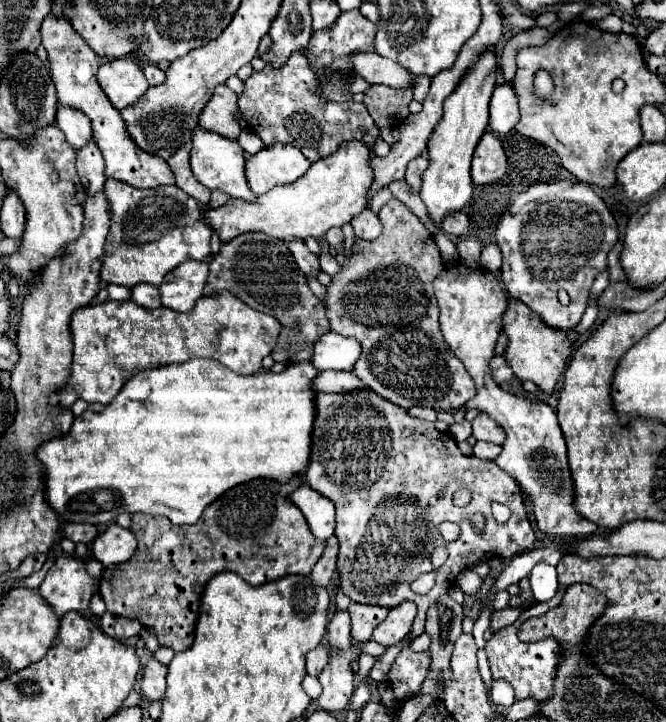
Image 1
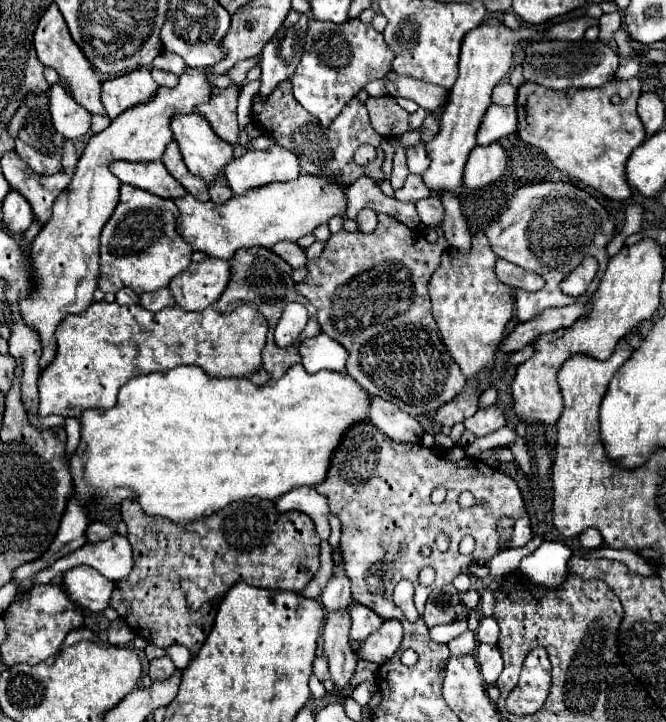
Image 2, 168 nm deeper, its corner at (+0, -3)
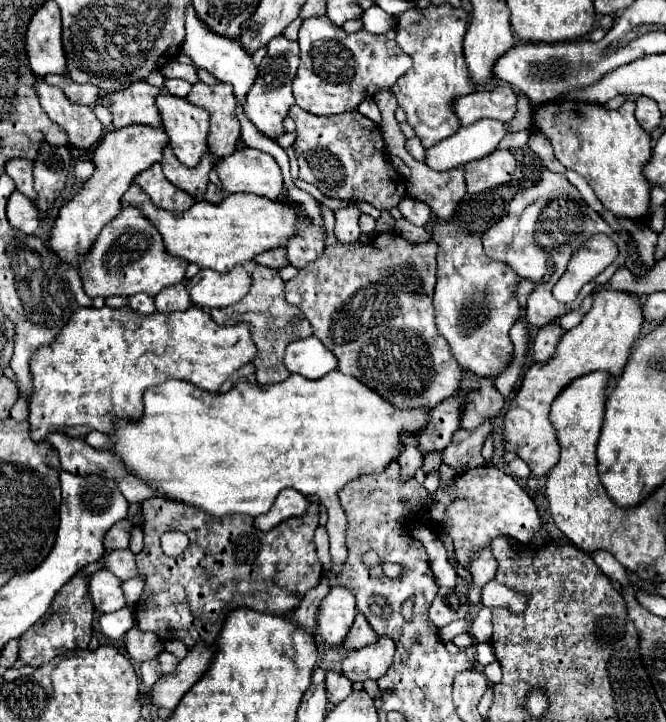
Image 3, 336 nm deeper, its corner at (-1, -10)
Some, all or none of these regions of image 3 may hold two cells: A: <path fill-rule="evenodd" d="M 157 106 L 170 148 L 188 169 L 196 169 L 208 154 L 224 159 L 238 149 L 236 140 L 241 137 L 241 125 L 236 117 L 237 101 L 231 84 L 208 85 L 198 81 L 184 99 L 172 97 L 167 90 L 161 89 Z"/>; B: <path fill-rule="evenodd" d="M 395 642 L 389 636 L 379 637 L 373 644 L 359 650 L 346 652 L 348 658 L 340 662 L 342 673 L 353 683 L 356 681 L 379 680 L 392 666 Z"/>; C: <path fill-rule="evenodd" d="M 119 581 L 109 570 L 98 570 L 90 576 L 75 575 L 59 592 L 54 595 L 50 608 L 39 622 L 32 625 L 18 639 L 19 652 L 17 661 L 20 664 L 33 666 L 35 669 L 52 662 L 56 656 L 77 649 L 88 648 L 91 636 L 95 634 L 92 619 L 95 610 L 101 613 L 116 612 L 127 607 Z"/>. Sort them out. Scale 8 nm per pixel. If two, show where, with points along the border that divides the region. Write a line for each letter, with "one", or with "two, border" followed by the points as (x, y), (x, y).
A: two, border (185, 98), (202, 107), (208, 114), (209, 130), (206, 139), (207, 148), (211, 153)
B: one
C: two, border (88, 576), (86, 589), (95, 609)

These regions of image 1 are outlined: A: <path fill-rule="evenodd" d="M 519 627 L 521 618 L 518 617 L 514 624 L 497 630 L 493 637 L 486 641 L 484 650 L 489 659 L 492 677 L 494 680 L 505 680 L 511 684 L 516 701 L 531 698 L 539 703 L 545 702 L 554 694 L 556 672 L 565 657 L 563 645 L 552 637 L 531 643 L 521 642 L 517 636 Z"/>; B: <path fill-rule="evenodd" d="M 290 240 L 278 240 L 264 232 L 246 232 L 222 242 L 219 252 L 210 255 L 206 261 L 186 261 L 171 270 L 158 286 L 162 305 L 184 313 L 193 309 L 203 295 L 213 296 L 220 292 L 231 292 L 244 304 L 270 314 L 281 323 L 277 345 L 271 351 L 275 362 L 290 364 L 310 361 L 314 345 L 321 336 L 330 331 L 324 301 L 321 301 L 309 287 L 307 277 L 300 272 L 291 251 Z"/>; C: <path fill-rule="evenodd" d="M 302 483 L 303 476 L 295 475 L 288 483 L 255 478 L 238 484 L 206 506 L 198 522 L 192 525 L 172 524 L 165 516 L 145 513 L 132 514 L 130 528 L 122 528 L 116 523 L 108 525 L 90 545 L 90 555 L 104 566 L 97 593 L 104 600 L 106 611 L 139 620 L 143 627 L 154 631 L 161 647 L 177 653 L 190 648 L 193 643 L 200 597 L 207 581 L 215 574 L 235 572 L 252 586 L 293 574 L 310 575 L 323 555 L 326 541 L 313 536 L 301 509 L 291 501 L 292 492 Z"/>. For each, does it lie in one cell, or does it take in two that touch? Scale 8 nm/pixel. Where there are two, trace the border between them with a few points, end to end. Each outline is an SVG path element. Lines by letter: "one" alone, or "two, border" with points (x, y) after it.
A: one
B: two, border (207, 260), (208, 274), (202, 287), (204, 294)
C: two, border (130, 528), (136, 539), (136, 547), (133, 554), (120, 563), (104, 567)

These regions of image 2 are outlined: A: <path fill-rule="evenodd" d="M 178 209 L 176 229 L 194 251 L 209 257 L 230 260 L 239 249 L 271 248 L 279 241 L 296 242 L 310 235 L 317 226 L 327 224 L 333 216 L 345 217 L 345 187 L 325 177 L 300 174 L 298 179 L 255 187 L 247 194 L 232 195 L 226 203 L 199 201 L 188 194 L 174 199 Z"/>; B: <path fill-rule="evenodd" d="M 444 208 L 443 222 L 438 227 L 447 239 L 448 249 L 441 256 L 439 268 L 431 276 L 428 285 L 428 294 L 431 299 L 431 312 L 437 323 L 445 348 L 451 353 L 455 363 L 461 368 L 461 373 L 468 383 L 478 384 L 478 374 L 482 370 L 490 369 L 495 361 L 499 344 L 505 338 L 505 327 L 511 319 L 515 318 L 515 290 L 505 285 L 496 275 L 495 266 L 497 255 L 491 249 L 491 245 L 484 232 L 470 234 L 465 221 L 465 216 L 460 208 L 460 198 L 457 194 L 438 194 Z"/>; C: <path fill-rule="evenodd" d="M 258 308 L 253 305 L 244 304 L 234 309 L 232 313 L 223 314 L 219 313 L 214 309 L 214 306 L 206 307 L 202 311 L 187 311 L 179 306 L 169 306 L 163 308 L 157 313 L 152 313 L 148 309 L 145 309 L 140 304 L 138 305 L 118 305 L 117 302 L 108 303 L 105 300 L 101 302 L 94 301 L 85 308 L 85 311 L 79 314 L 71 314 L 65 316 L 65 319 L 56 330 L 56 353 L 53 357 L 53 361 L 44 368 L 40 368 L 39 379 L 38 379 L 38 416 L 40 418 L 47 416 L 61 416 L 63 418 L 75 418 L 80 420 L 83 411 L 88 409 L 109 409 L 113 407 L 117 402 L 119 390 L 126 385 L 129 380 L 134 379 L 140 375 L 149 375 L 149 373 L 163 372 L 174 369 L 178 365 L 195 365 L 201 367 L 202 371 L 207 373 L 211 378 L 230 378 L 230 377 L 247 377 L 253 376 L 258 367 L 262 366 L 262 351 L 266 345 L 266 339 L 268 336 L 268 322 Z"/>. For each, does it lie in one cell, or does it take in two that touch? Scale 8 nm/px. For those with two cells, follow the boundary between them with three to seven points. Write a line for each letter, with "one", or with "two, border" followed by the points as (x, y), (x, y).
A: one
B: two, border (472, 234), (469, 250), (459, 251), (453, 246), (448, 246)
C: one

